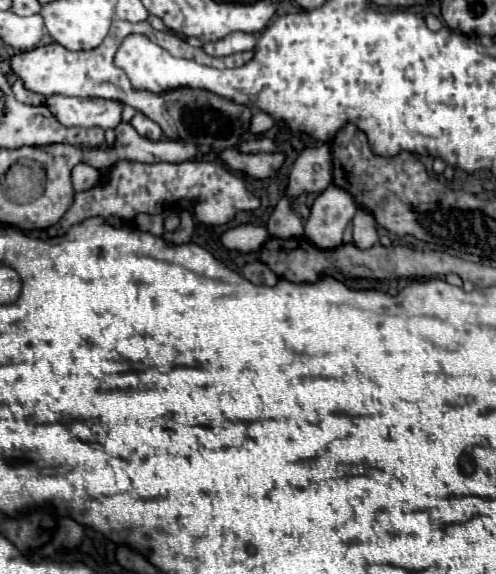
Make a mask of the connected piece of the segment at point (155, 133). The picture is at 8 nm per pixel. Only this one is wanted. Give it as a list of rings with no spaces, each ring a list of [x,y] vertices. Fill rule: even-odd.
[[[136,113],[130,123],[132,123],[132,127],[134,127],[142,137],[146,137],[146,139],[150,139],[150,141],[160,141],[160,139],[162,139],[162,129],[160,129],[160,125],[156,125],[152,119],[144,117],[142,113]]]

